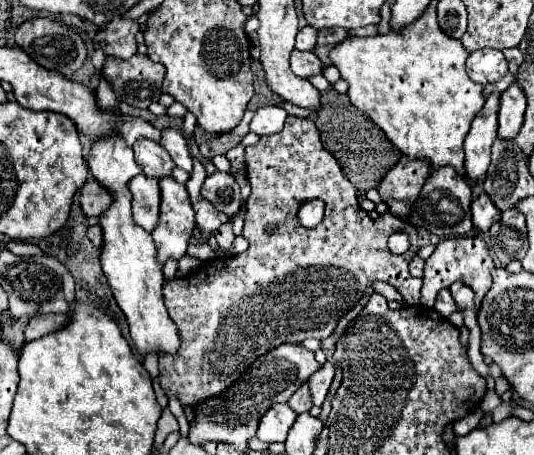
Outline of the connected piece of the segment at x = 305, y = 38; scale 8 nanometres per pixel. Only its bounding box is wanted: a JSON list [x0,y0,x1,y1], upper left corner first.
[296,26,316,50]

